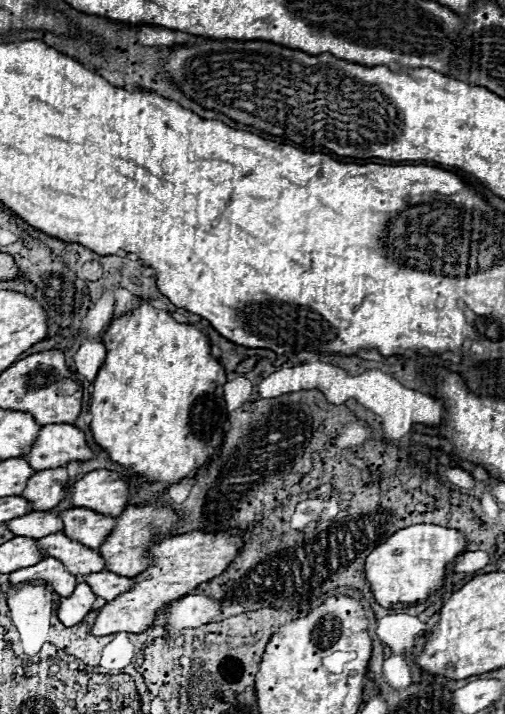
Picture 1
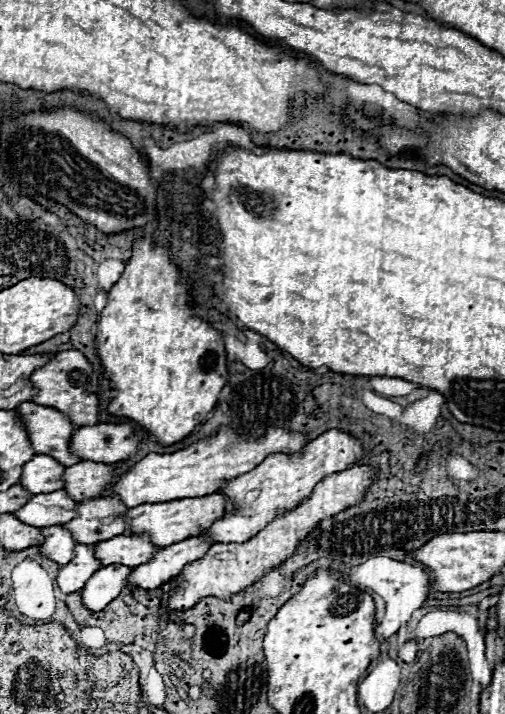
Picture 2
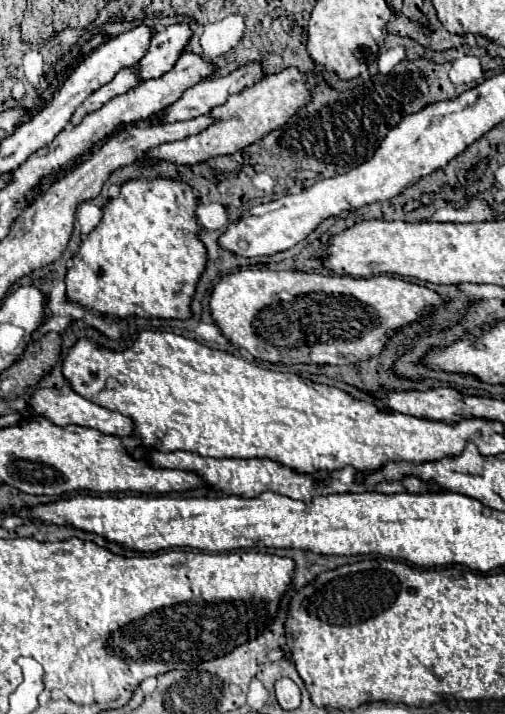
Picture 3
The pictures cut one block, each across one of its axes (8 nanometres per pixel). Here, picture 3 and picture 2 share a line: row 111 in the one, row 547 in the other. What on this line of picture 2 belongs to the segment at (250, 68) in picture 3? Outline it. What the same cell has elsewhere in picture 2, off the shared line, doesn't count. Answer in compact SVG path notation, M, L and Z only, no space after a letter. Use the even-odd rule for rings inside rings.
M192 536L178 544L170 544L158 550L158 556L150 560L150 564L140 564L128 576L130 586L140 586L146 590L154 590L174 576L178 576L184 566L200 560L214 542L208 536Z

